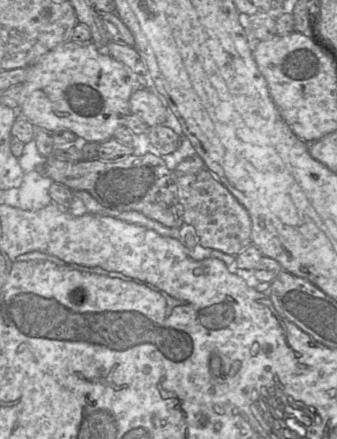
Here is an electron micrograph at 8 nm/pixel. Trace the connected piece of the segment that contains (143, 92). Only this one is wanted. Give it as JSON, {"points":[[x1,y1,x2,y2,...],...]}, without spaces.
{"points":[[146,87,132,93,129,108,131,114,138,116,149,127,164,124,168,116,164,100]]}

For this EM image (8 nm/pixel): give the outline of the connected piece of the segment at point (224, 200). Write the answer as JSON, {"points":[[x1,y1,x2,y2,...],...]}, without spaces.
{"points":[[207,168,193,174,175,173,174,177,183,206,184,223,194,227,202,247,237,256,252,243,248,211]]}

